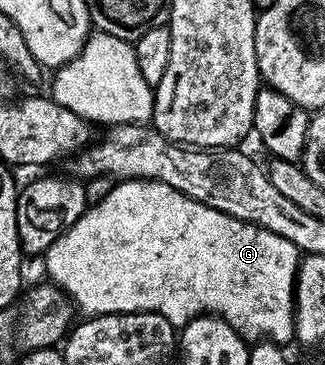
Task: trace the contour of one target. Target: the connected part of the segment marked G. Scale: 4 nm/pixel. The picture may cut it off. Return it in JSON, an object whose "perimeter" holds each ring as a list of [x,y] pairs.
{"perimeter":[[[124,180],[116,183],[115,189],[99,204],[90,205],[84,215],[67,232],[49,246],[45,253],[47,260],[47,272],[50,283],[62,288],[70,298],[72,305],[84,317],[104,316],[105,314],[117,314],[118,312],[156,312],[161,314],[170,324],[182,326],[193,318],[204,313],[219,316],[226,324],[233,326],[235,333],[248,342],[270,342],[280,346],[287,346],[295,340],[295,278],[299,275],[301,253],[299,247],[289,238],[281,238],[281,234],[273,234],[269,230],[259,227],[258,224],[250,224],[244,220],[233,218],[221,210],[213,210],[177,190],[173,186],[162,184],[159,180]]]}

